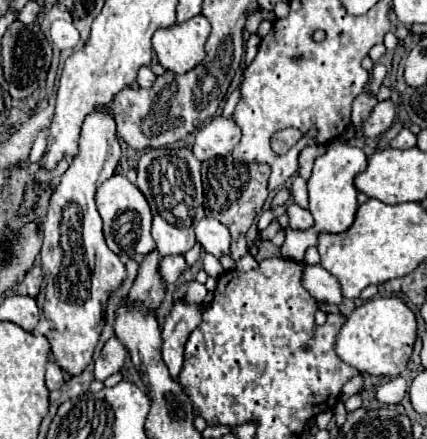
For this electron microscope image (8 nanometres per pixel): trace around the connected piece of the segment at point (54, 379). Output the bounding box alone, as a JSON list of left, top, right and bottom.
[46,360,64,390]

